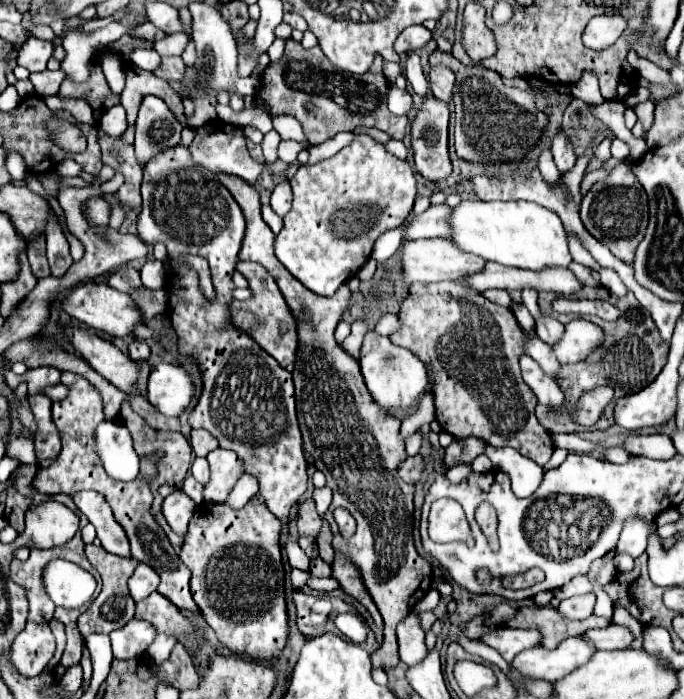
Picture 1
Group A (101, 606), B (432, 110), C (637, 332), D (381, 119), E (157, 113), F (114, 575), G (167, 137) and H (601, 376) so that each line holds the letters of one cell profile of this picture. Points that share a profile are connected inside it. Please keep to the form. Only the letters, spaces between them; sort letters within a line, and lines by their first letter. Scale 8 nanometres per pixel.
A F
B
C H
D
E G

